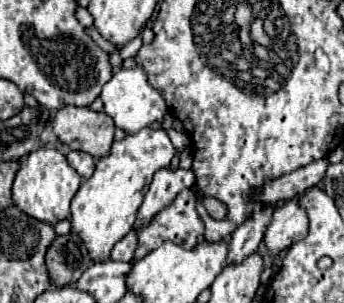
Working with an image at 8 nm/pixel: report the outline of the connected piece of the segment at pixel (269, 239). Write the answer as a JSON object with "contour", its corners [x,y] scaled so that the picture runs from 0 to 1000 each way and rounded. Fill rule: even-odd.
{"contour":[[[837,660],[820,686],[797,693],[762,799],[791,838],[808,838],[831,825],[843,805],[878,792],[890,766],[895,766],[890,700],[878,700],[860,660]]]}

